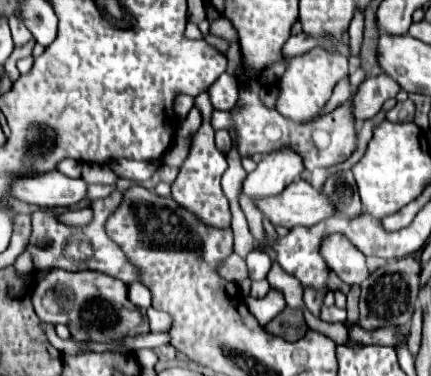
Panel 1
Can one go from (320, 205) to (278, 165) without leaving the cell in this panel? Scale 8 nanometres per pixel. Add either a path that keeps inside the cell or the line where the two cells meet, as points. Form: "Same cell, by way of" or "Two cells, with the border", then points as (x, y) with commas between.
Two cells, with the border (256, 202), (261, 199), (269, 199), (270, 196), (281, 195), (286, 186), (304, 176)

